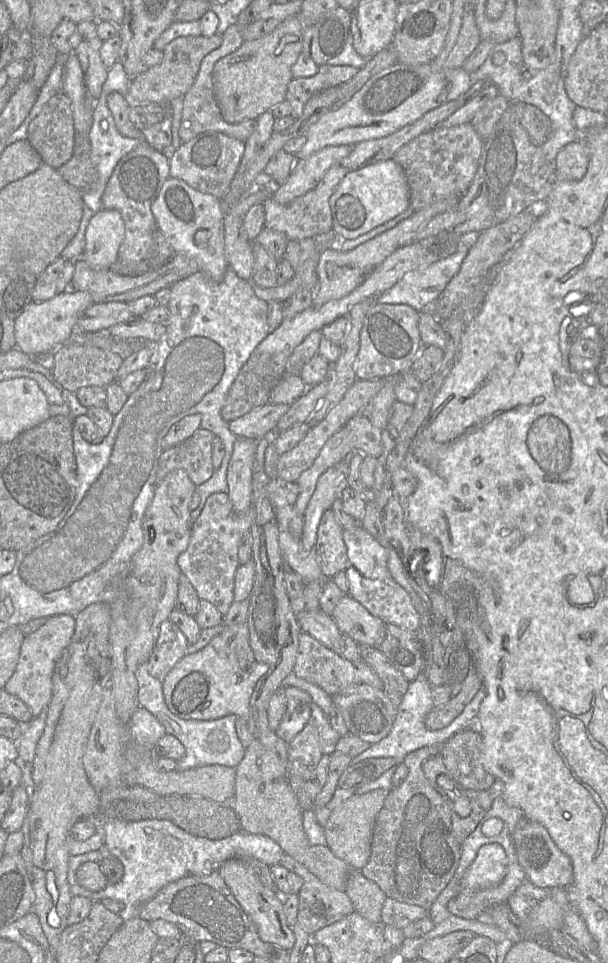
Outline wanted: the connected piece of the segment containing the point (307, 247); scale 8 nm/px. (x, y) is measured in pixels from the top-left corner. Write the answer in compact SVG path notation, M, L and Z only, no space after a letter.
M314 238L289 241L283 258L291 264L294 270L293 278L284 285L271 288L259 287L252 283L255 295L267 302L284 302L299 289L313 291L318 284L317 266L320 254Z

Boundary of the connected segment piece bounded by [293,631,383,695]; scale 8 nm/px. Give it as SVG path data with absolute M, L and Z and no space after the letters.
M301 631L299 635L297 658L293 673L297 677L319 686L329 695L334 695L348 686L357 684L366 684L383 690L381 679L363 660L358 662L346 660L304 631Z

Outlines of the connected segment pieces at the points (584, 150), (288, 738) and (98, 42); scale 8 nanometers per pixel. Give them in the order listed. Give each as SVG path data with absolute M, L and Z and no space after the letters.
M583 140L566 144L554 159L557 180L581 180L587 172L589 161L589 149Z
M284 687L284 694L286 711L275 733L289 744L309 723L313 700L309 693L296 687Z
M98 36L90 40L83 40L74 52L83 71L87 93L94 100L100 98L107 78L107 67L100 56L102 43L103 41Z

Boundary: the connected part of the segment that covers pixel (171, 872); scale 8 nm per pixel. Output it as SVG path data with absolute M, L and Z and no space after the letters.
M107 817L98 823L97 832L85 841L68 837L67 848L71 856L101 849L103 846L115 856L124 867L124 875L118 886L116 895L109 899L122 902L125 908L119 915L123 921L138 917L144 905L171 882L188 875L208 875L213 868L230 858L255 858L272 867L278 865L285 854L281 846L272 838L244 831L222 839L207 839L194 836L169 820L144 819L125 821L118 817Z

